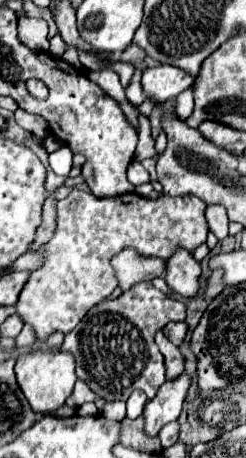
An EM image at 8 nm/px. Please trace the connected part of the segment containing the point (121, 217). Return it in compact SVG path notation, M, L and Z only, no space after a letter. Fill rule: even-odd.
M74 188L64 200L56 202L54 236L40 246L44 264L30 272L16 312L24 324L34 328L36 342L46 342L54 332L68 334L92 306L106 300L118 286L110 258L122 248L132 246L142 254L166 258L178 246L192 252L206 242L206 234L206 204L194 196L150 200L136 192L126 192L98 198L92 192Z

